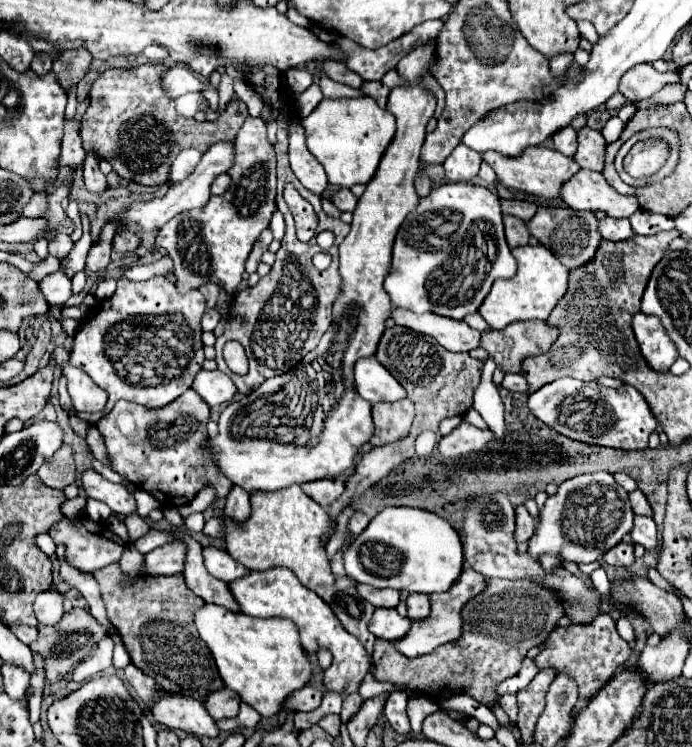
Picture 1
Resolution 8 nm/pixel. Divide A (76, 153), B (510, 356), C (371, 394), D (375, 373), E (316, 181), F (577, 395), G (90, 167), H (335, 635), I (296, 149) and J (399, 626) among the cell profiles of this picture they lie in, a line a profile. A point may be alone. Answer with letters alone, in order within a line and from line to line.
A
B
C D
E I
F
G
H
J

